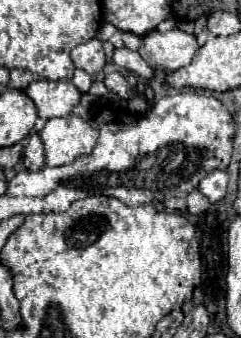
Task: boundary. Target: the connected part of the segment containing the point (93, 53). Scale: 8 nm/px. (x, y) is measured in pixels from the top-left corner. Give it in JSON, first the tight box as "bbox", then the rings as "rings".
{"bbox":[71,38,105,74],"rings":[[[97,38],[87,40],[85,44],[79,44],[71,50],[71,60],[77,68],[85,70],[87,74],[99,74],[105,66],[103,58],[103,44]]]}

